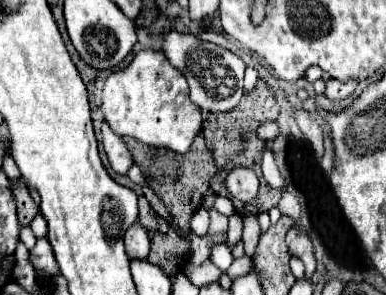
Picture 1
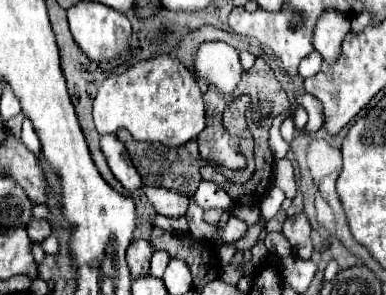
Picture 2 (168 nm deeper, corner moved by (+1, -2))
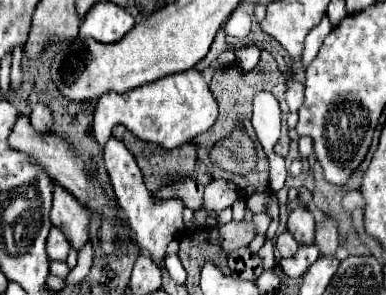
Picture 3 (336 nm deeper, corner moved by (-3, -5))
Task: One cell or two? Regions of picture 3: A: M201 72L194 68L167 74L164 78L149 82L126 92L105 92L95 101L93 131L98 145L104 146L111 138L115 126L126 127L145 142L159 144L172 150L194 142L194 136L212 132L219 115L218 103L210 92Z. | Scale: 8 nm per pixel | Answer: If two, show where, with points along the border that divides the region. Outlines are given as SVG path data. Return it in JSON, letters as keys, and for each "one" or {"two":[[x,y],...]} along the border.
{"A":"one"}

